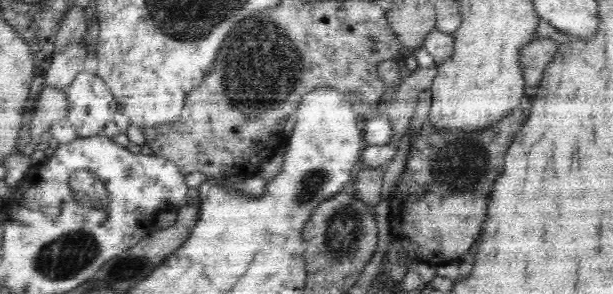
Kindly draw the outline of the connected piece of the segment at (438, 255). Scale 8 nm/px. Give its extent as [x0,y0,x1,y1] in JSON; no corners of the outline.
[388,108,527,266]

